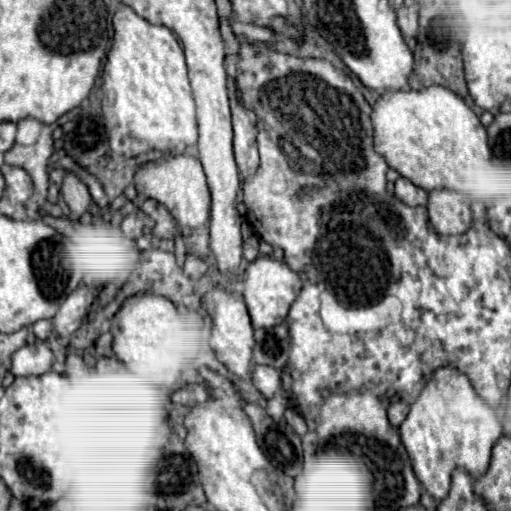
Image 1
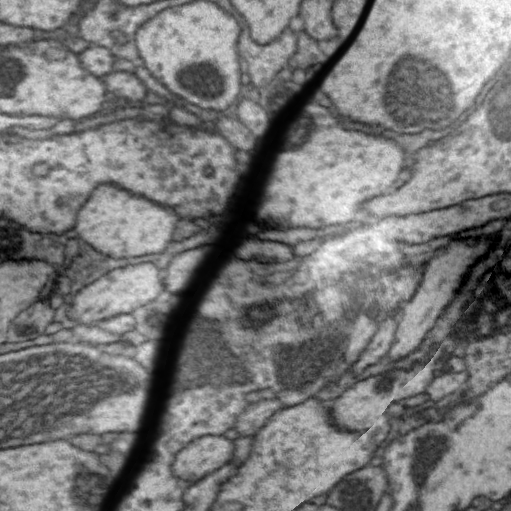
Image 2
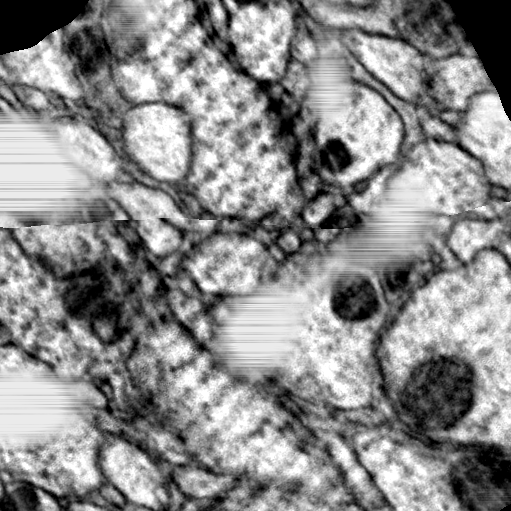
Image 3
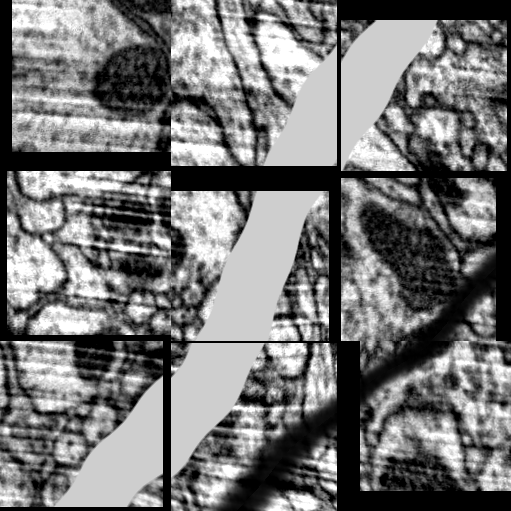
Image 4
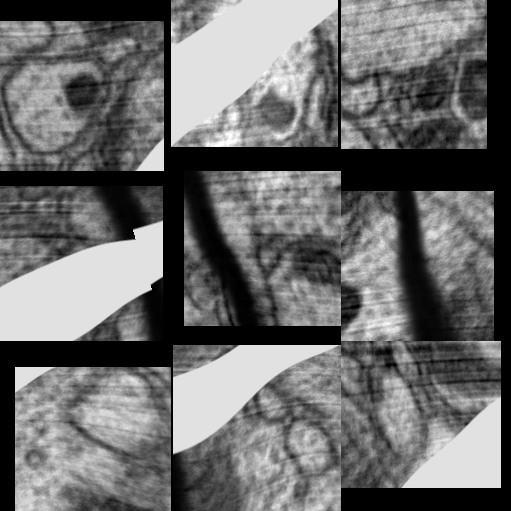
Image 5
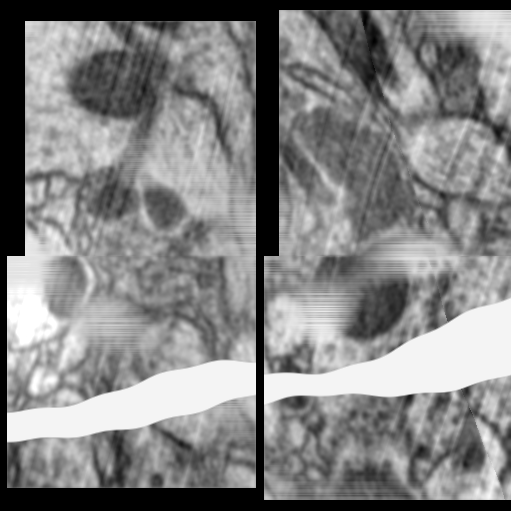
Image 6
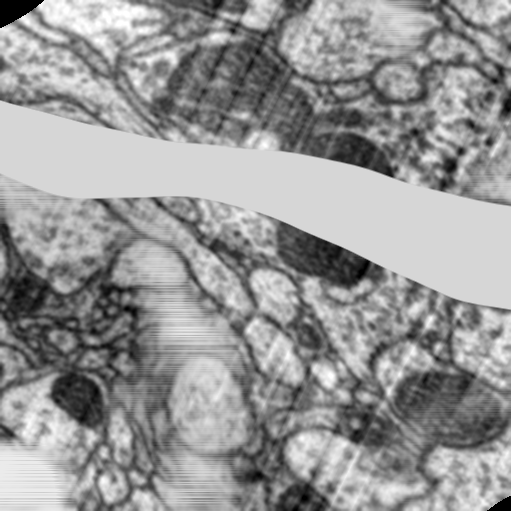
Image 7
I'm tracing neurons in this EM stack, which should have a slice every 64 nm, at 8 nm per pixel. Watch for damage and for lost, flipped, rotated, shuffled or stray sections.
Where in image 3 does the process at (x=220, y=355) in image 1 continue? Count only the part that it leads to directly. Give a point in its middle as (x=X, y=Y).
(x=79, y=145)

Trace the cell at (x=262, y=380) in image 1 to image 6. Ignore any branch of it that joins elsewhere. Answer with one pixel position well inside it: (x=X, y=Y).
(x=296, y=433)

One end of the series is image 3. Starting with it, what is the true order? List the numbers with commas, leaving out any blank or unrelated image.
3, 5, 2, 4, 6, 7, 1

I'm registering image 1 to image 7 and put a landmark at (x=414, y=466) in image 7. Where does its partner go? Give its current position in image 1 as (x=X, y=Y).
(x=293, y=510)

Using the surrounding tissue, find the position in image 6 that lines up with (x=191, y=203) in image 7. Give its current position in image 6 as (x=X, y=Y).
(x=287, y=207)

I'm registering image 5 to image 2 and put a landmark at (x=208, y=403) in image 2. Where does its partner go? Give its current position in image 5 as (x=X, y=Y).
(x=256, y=449)

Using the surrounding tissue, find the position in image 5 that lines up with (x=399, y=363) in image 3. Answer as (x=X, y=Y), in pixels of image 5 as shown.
(x=478, y=6)

